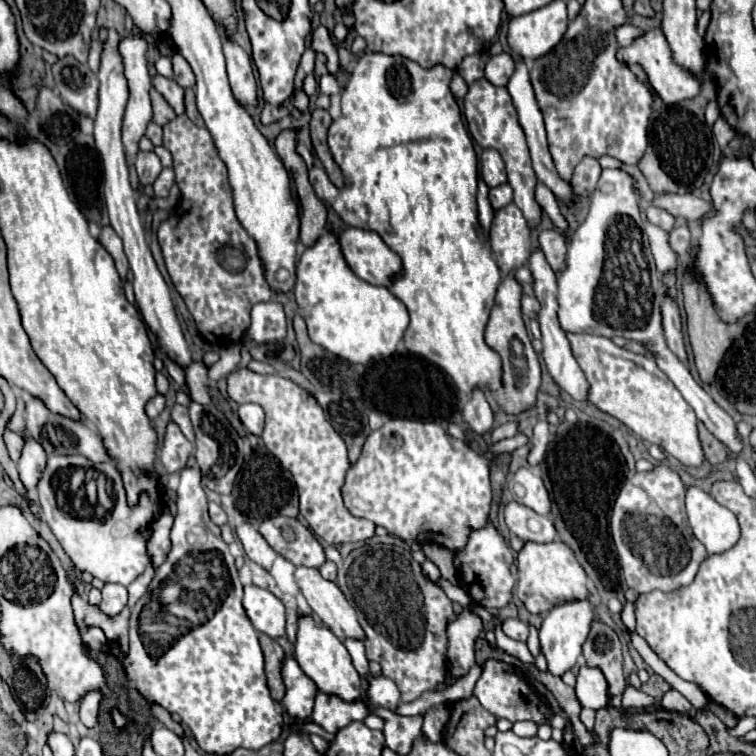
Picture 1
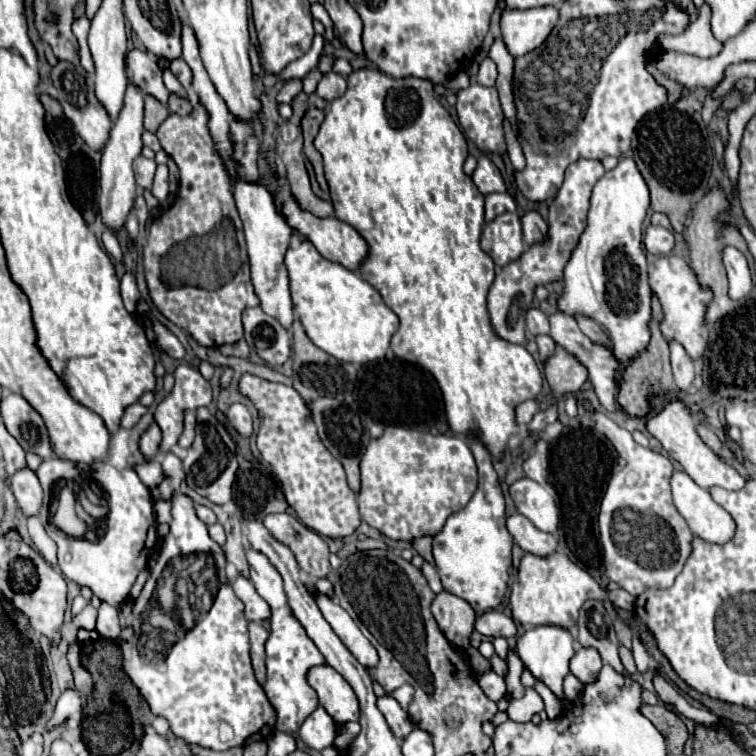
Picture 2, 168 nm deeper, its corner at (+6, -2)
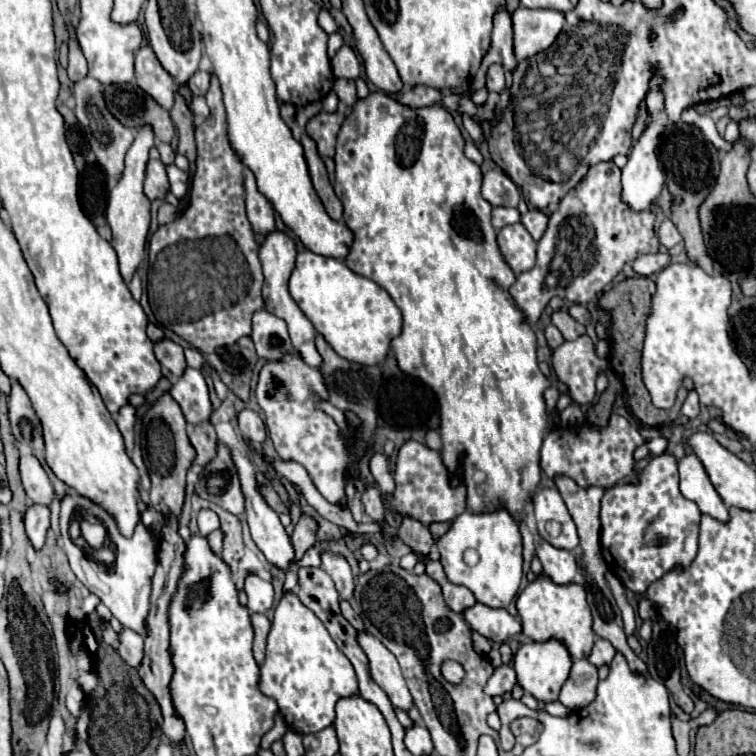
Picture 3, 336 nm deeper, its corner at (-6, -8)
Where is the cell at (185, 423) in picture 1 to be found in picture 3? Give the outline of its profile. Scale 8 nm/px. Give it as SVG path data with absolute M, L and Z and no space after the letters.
M200 422L190 430L190 442L196 448L196 464L206 466L216 456L216 432L210 422Z

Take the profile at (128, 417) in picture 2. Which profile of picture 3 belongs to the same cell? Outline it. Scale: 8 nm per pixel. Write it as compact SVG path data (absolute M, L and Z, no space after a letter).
M126 404L126 406L122 406L120 412L114 416L116 426L118 426L118 430L120 430L122 436L124 436L124 444L126 444L126 450L128 450L128 452L132 452L132 448L134 448L134 422L136 422L136 416L134 416L134 414L136 414L134 406Z

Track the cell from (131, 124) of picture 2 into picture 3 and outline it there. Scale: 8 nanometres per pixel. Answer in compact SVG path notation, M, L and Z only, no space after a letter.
M144 126L138 130L136 140L132 148L126 154L126 168L124 176L116 182L116 186L110 190L110 200L108 200L108 210L106 218L112 228L112 248L118 252L120 260L120 272L124 282L128 284L134 276L134 272L140 268L144 260L144 248L146 248L146 236L148 236L148 226L150 226L150 200L142 192L144 184L144 172L146 172L146 162L148 162L148 152L154 146L154 134L150 126Z

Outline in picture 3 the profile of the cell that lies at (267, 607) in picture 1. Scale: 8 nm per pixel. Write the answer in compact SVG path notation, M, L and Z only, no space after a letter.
M256 574L246 576L244 592L248 596L248 610L250 612L266 612L274 604L274 588L272 588L272 584L262 580Z

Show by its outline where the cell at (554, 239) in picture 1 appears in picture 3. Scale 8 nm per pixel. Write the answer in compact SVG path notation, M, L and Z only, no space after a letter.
M528 210L522 214L522 224L526 226L526 230L530 232L530 236L534 240L540 240L540 236L544 234L544 230L548 226L548 216L542 214L540 210Z

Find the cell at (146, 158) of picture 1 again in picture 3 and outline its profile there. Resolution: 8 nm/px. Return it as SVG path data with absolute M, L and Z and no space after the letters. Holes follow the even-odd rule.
M154 146L149 153L149 160L146 166L146 180L144 180L144 194L150 200L156 198L164 198L166 192L170 190L168 186L168 176L166 176L166 166L160 162L160 155ZM156 150L156 156L152 156L152 152Z

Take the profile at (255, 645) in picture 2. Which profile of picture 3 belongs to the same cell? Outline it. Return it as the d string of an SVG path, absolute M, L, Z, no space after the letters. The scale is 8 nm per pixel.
M250 614L250 622L254 628L254 658L258 664L262 664L264 650L266 650L266 638L270 632L270 622L264 614Z

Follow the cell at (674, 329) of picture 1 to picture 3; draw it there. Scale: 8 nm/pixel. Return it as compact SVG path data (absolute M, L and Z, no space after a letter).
M690 392L690 394L688 394L688 398L686 398L686 402L684 402L684 406L682 406L680 412L682 412L684 416L688 416L688 418L696 418L696 416L698 416L700 404L698 404L698 394L696 394L696 392Z

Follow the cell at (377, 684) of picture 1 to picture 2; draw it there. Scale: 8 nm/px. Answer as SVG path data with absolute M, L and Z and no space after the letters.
M384 694L376 700L376 706L384 714L384 718L386 718L390 730L394 732L394 736L398 740L404 740L410 734L410 730L414 728L414 724L410 720L410 716L404 712L404 708L396 702L396 698L392 698L390 694Z

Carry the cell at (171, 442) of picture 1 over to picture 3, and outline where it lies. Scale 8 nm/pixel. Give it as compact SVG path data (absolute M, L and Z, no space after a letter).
M186 368L184 374L172 384L170 394L182 406L188 424L198 424L210 418L212 406L210 406L208 386L200 370Z

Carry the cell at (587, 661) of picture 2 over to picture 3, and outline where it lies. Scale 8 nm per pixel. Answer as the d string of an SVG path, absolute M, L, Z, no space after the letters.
M596 638L594 648L592 648L590 656L588 656L588 662L592 662L594 666L610 664L612 658L614 658L614 654L616 654L616 650L614 650L614 646L612 646L608 640L604 640L604 638Z

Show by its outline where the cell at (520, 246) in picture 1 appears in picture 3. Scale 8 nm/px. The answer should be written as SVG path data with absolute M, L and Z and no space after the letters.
M520 222L506 226L498 232L498 246L514 274L530 270L534 266L536 242Z

